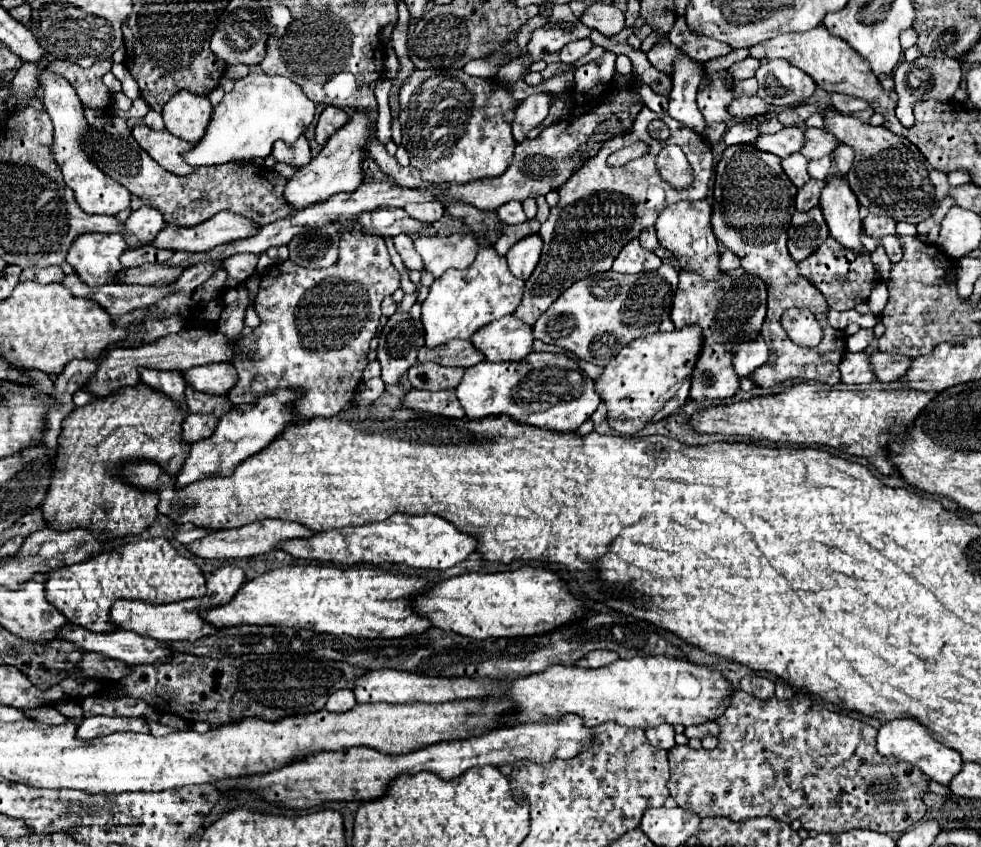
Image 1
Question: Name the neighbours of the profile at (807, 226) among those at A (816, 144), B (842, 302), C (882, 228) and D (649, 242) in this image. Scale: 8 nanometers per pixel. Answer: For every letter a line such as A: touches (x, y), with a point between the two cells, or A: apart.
A: apart
B: touches (814, 249)
C: apart
D: apart

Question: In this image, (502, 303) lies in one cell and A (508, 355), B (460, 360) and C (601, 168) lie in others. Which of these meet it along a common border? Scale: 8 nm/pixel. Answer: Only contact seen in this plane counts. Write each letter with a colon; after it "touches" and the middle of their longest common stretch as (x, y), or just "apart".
A: touches (489, 323)
B: touches (445, 342)
C: touches (521, 298)

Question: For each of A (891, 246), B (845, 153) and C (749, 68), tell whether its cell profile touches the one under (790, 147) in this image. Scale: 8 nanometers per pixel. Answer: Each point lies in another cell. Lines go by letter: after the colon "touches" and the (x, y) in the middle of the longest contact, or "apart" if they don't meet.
A: apart
B: apart
C: apart

